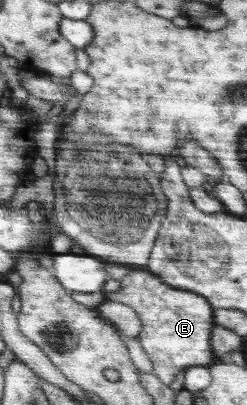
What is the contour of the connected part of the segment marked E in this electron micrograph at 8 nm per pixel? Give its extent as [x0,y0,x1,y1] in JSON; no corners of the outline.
[106,269,216,387]

